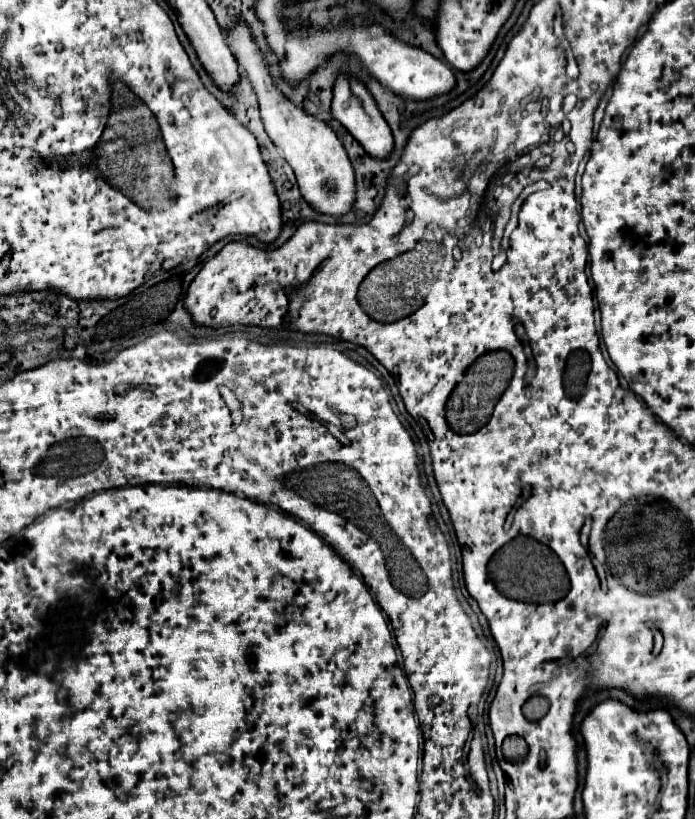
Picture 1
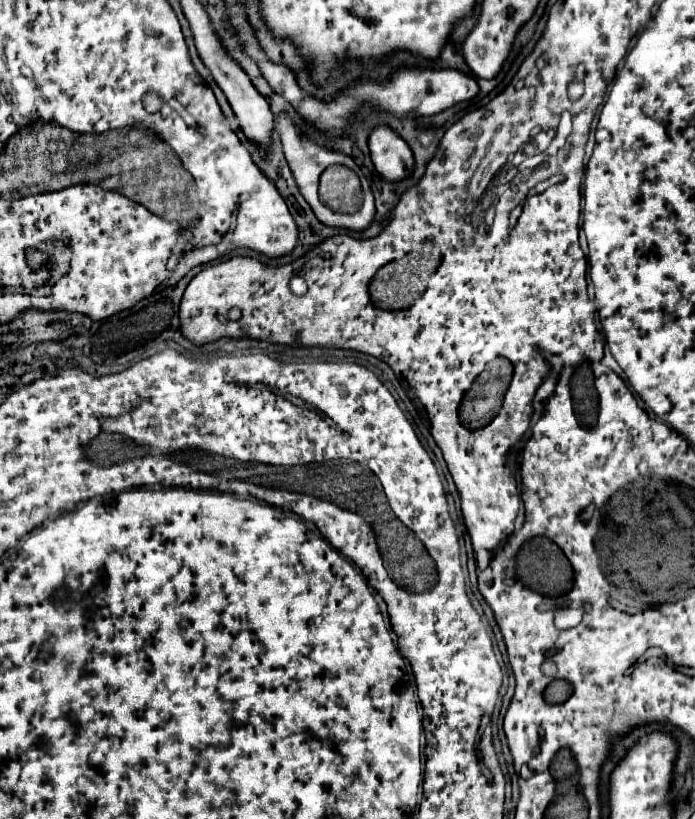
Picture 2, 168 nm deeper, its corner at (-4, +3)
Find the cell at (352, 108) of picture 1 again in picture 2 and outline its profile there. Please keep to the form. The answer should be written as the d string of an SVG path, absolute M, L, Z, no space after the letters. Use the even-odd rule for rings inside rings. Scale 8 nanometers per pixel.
M378 124L372 128L368 136L368 148L376 170L386 180L406 178L414 168L412 150L390 126Z

